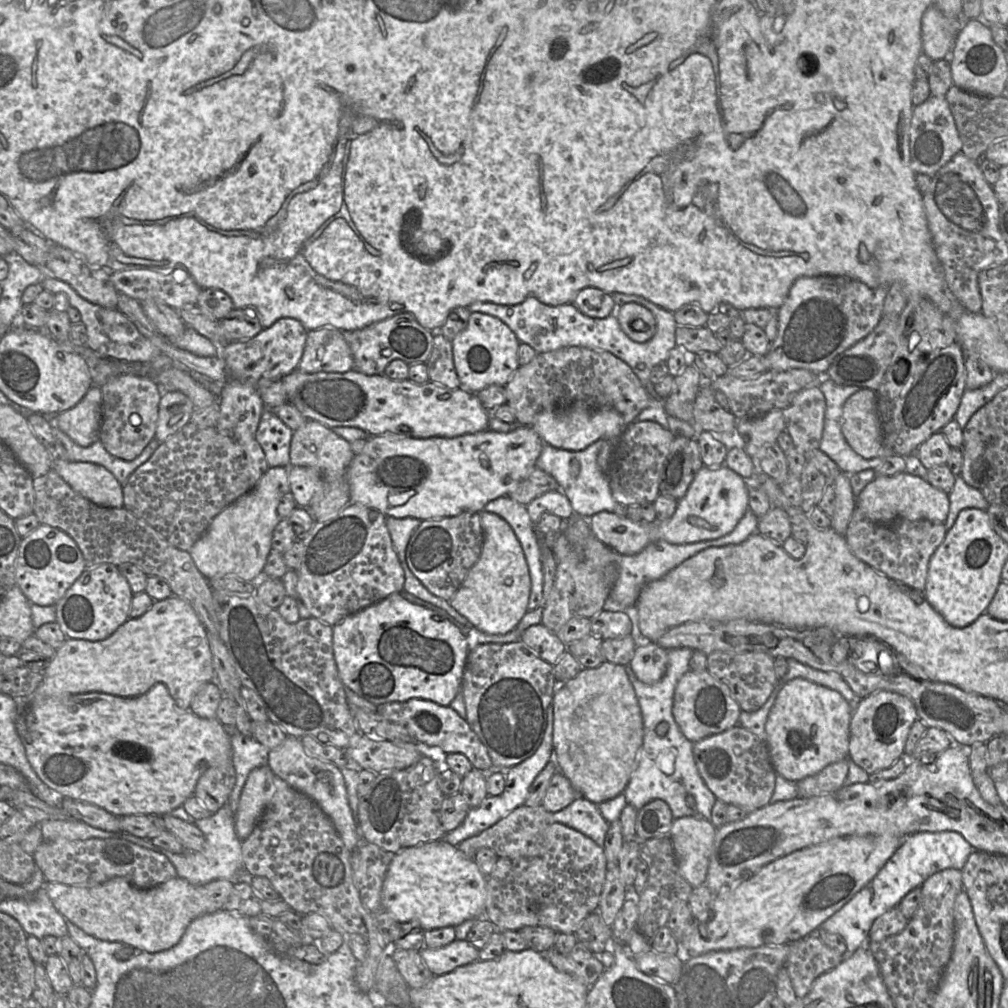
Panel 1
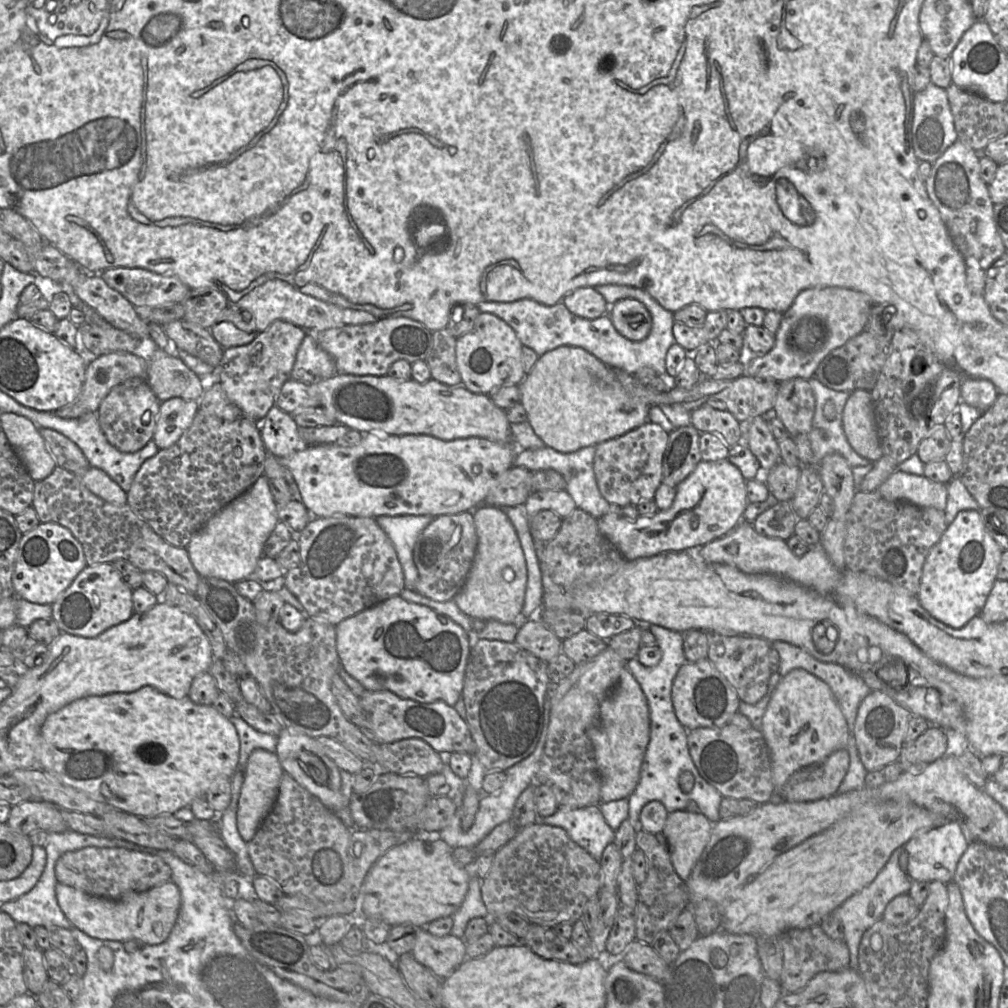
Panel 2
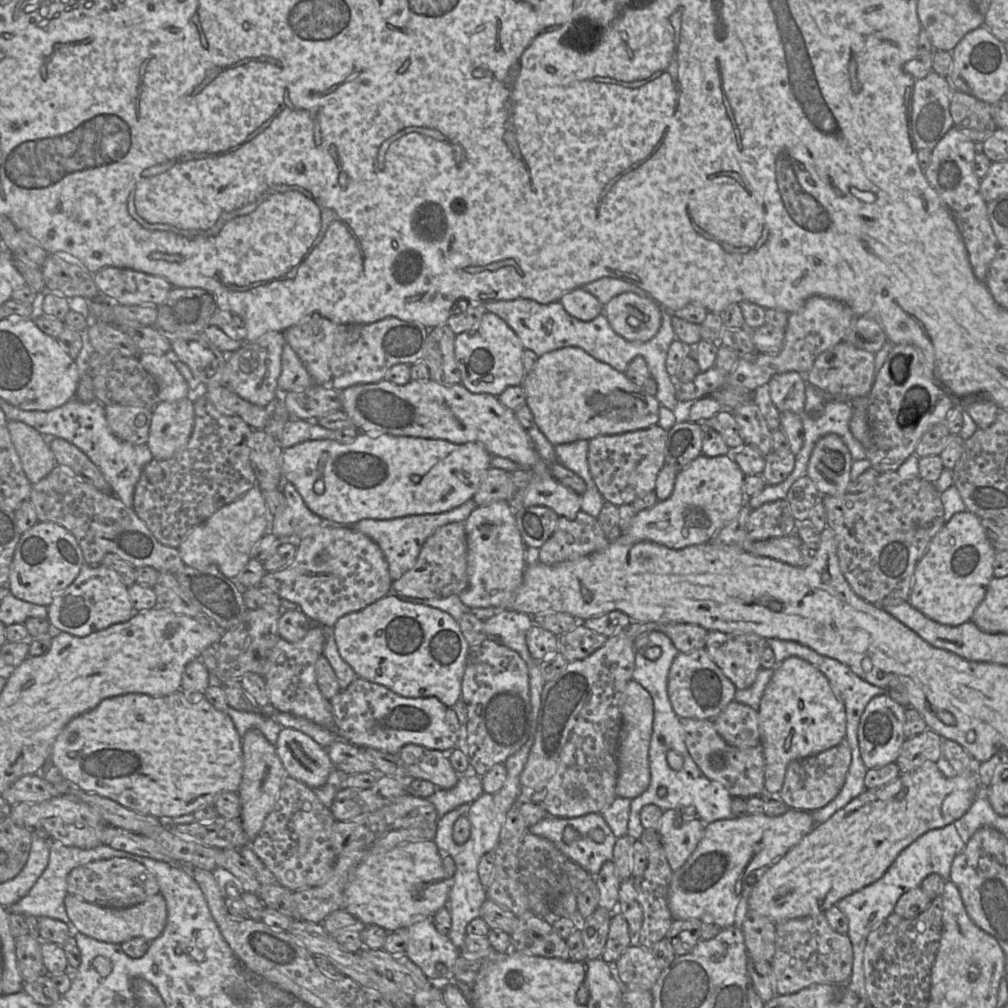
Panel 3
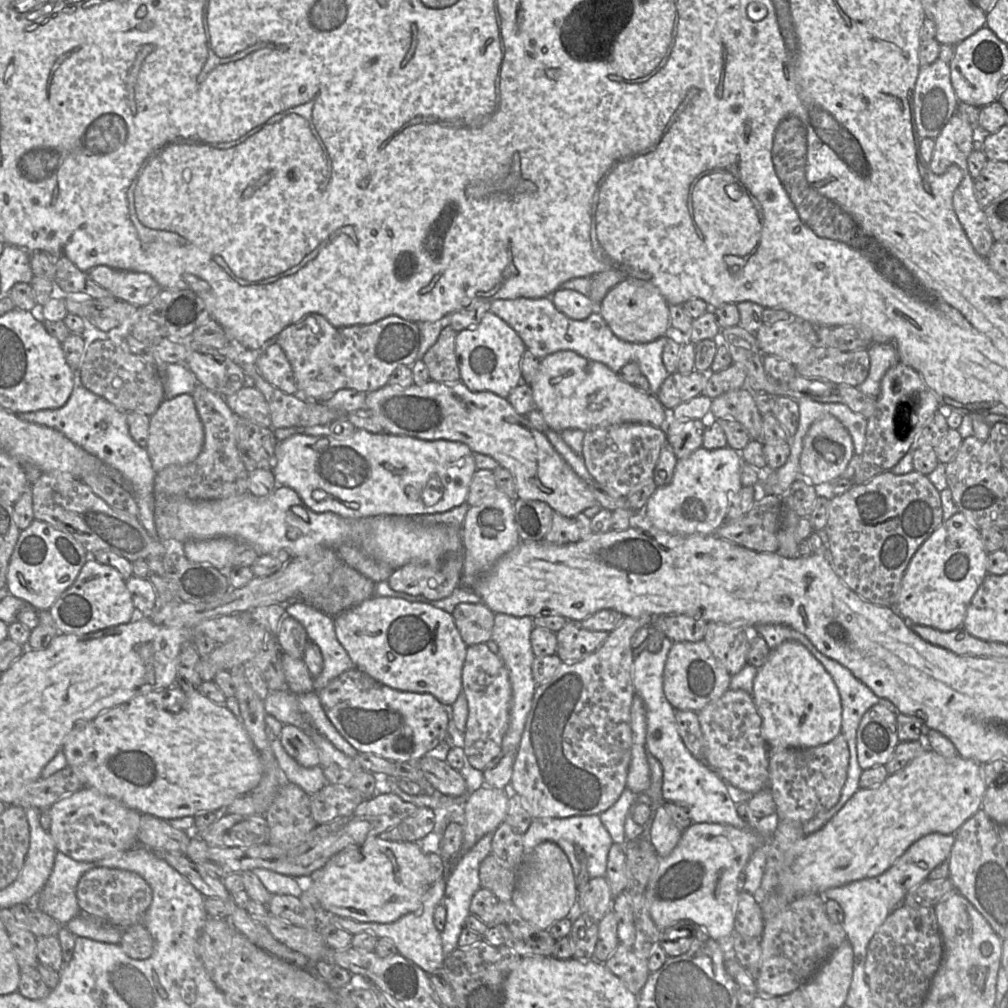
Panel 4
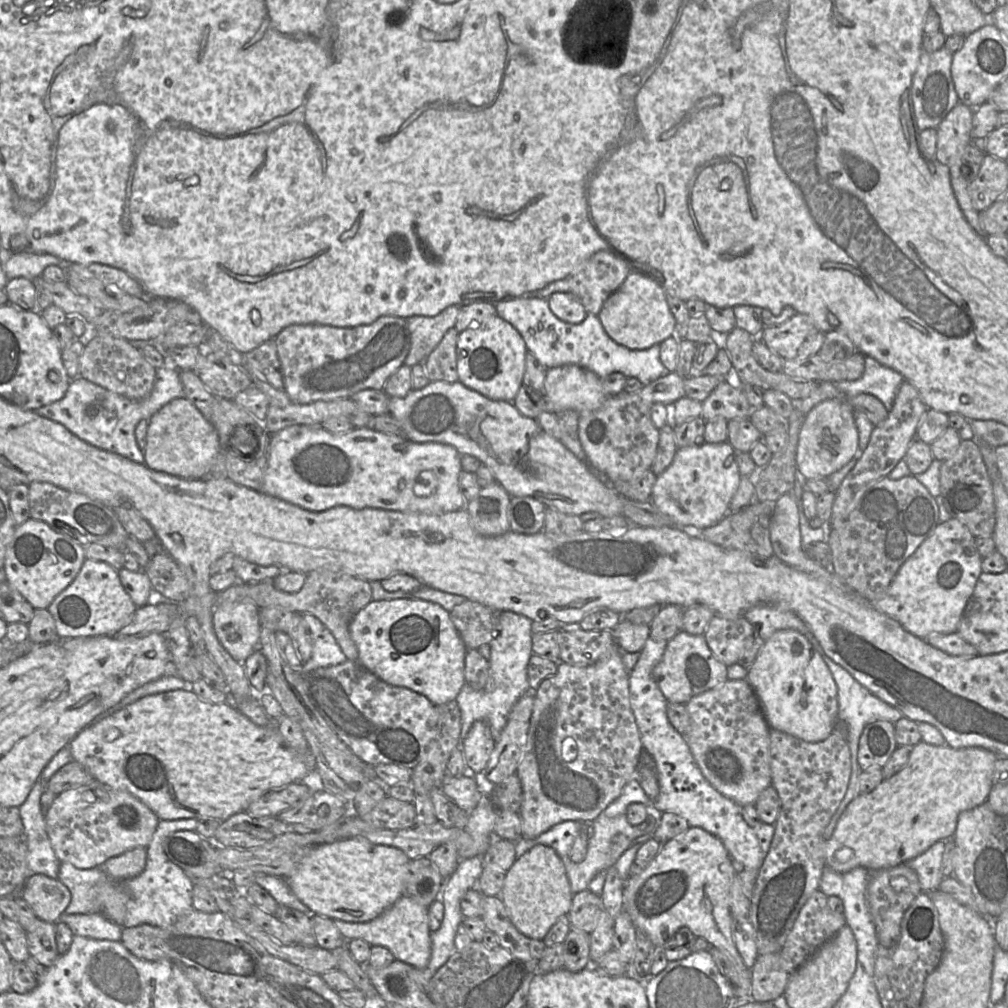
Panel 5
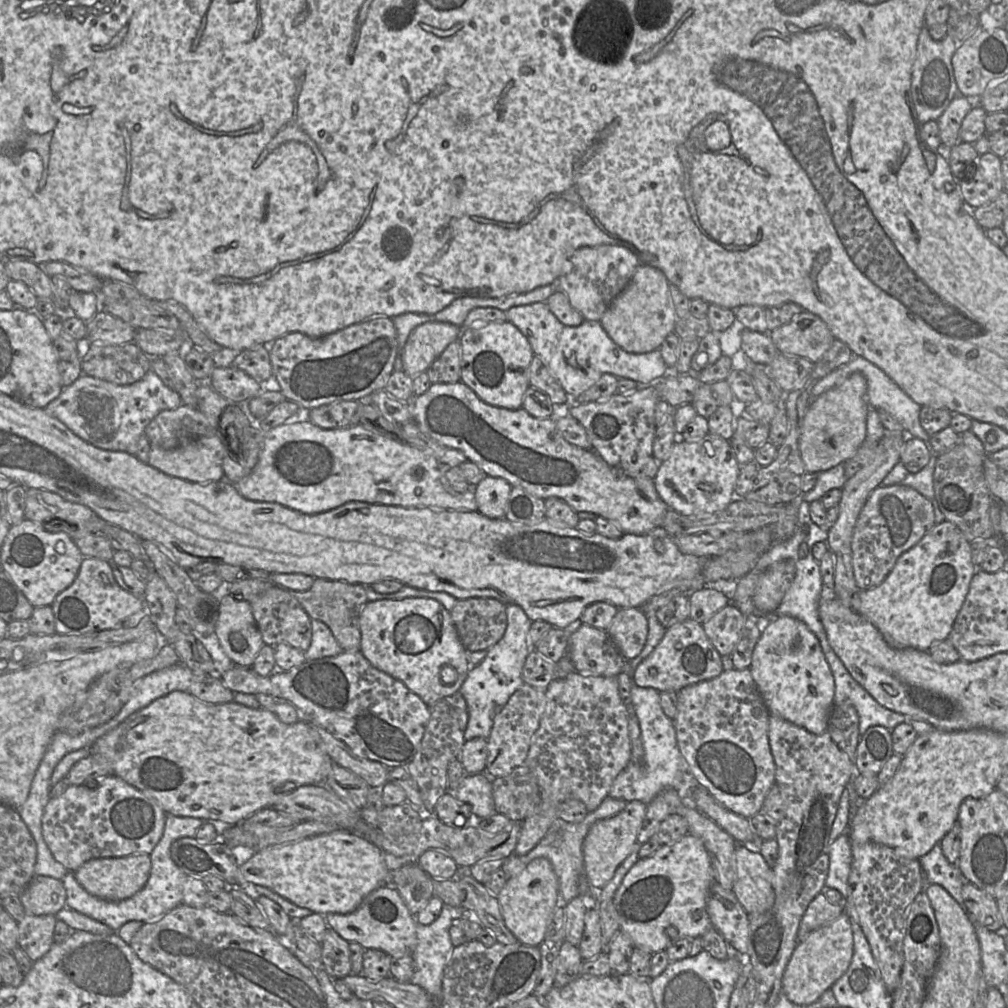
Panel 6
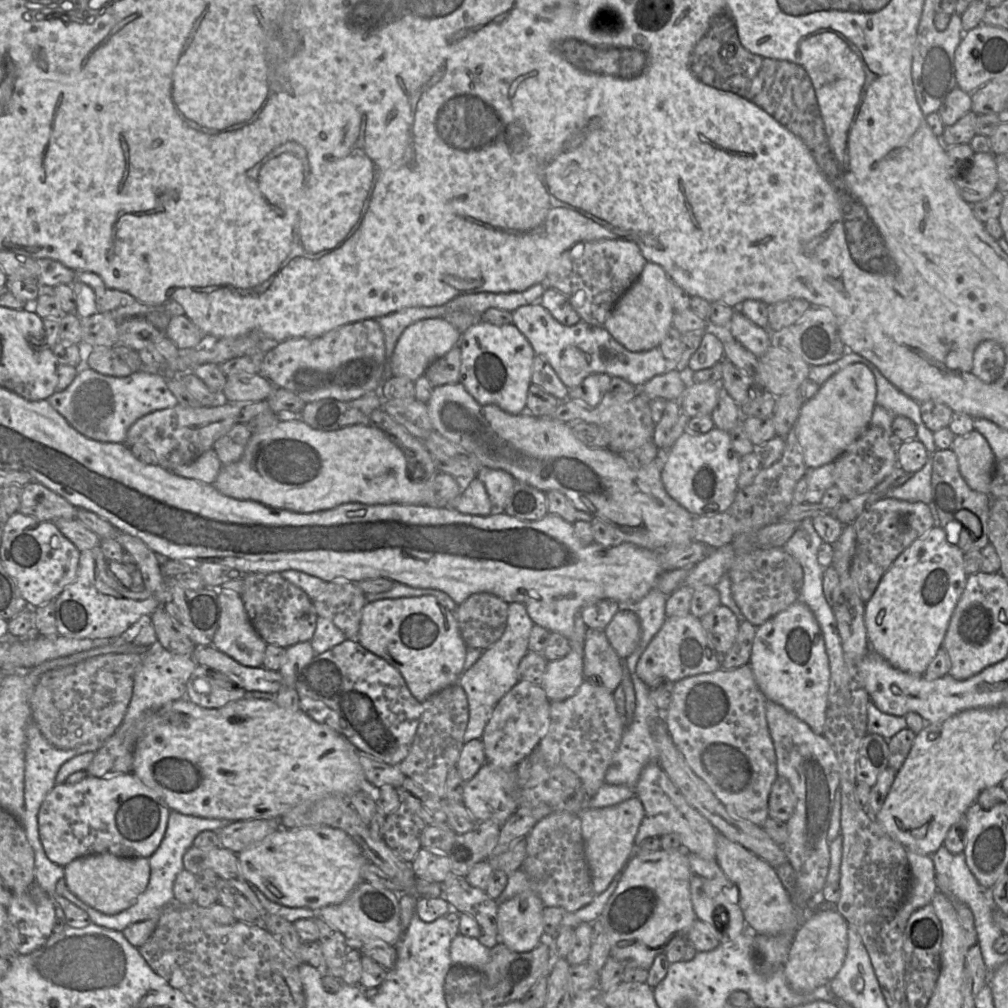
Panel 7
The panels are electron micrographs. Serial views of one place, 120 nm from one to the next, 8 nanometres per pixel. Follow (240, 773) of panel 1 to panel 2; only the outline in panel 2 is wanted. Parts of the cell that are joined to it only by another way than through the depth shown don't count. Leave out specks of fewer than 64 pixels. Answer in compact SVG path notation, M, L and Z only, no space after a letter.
M237 714L233 715L230 720L239 736L240 754L237 770L245 771L247 760L255 749L276 752L278 737L255 730Z

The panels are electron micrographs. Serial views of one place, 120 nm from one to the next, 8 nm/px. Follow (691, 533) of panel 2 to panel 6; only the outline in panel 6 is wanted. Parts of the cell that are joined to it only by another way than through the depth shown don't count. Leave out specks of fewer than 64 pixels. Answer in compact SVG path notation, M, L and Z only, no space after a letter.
M708 433L694 441L677 437L669 456L660 462L654 483L659 496L670 509L684 516L708 517L724 510L735 498L739 473L740 465L729 440Z

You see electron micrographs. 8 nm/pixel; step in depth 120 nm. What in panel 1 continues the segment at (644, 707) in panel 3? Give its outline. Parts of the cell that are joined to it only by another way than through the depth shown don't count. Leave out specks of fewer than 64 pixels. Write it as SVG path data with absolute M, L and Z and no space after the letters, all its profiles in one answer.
M604 661L595 668L583 668L572 679L558 684L555 680L553 707L553 760L578 793L594 804L623 793L636 768L643 743L644 725L641 708L625 665Z

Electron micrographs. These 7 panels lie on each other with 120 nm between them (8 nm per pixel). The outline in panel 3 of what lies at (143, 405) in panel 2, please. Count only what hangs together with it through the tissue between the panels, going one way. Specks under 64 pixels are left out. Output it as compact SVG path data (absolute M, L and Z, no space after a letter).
M106 405L106 419L112 433L133 445L148 442L153 408L129 405Z

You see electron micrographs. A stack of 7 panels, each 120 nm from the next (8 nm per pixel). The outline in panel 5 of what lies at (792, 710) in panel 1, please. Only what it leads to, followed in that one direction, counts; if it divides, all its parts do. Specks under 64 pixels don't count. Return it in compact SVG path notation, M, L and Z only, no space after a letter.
M778 630L764 641L748 669L747 681L771 729L807 742L823 741L834 731L838 720L836 683L819 653L798 631Z

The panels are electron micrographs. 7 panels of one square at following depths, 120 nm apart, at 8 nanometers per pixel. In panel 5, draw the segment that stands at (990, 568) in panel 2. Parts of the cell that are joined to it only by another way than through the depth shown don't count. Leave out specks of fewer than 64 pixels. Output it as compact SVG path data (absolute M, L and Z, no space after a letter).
M951 517L937 524L932 534L901 565L886 591L870 603L918 638L925 639L929 634L957 632L961 615L982 573L981 562L982 557L975 546L975 537L964 524Z

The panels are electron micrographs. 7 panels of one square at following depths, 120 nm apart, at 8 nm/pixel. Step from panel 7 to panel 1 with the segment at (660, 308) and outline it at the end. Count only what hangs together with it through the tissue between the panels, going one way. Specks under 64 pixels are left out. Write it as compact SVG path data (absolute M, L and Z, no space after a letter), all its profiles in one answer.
M625 303L616 307L616 312L612 315L617 317L623 332L632 341L644 343L656 332L655 316L641 304Z

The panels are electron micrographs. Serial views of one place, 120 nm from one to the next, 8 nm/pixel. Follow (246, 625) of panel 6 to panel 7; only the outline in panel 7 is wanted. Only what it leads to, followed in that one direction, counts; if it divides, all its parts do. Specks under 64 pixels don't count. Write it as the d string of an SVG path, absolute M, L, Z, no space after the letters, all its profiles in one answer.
M223 589L217 597L220 618L212 646L244 666L262 666L267 643L251 624L241 596Z

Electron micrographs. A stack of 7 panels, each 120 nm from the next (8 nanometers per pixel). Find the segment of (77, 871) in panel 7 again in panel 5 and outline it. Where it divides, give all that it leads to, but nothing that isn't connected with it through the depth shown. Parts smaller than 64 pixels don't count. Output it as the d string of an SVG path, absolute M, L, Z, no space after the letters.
M136 847L109 858L101 868L114 879L129 879L138 876L144 870L146 858L146 848Z

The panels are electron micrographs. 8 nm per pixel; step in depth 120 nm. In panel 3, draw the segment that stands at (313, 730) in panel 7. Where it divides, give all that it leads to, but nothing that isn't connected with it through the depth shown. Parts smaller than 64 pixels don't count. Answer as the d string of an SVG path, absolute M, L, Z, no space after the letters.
M182 689L165 696L128 693L103 699L95 708L74 717L63 727L52 745L49 761L73 786L87 793L109 798L128 809L157 817L162 821L169 821L174 817L193 813L200 807L213 805L217 797L224 792L237 792L243 775L242 738L230 716L224 711L217 710L204 697L196 703L190 702Z

